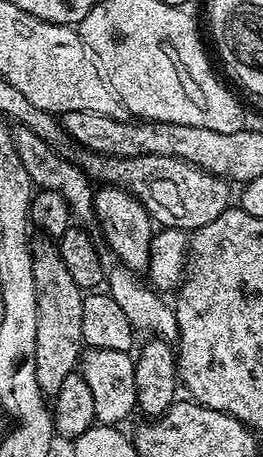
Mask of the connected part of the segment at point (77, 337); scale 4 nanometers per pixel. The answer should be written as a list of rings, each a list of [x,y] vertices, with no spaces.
[[[39,237],[31,240],[32,265],[34,267],[34,289],[38,293],[38,341],[34,345],[34,369],[38,375],[38,385],[45,396],[52,397],[58,389],[62,389],[62,381],[77,370],[82,358],[82,301],[85,292],[70,277],[70,269],[66,269],[66,261],[62,261],[60,248],[51,238]]]

